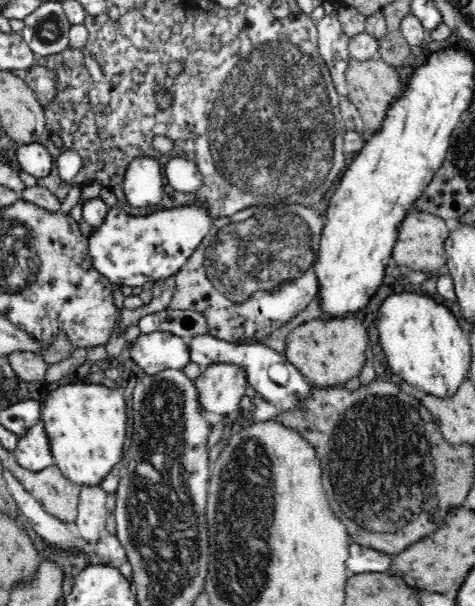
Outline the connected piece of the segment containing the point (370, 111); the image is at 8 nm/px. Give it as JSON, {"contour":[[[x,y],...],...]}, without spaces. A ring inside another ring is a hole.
{"contour":[[[349,57],[347,66],[344,72],[347,92],[345,96],[358,109],[359,115],[365,123],[365,128],[371,132],[375,132],[380,127],[387,108],[391,106],[393,99],[402,91],[403,83],[401,83],[396,68],[388,65],[383,59],[375,57],[359,60],[354,57]]]}

